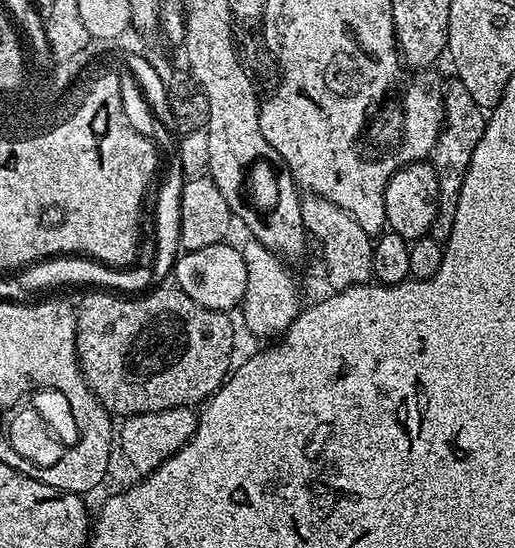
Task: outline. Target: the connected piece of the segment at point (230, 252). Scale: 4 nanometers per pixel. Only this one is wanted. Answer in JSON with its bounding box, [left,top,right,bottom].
[172,242,248,313]

